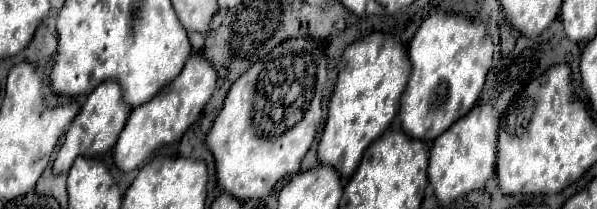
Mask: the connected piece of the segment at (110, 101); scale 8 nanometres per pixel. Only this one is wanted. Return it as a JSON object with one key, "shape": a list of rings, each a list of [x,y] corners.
{"shape":[[[107,80],[101,82],[87,98],[87,102],[83,104],[81,112],[75,116],[73,124],[69,126],[67,134],[65,134],[65,144],[61,144],[57,158],[53,162],[53,174],[61,174],[67,172],[71,168],[71,164],[75,162],[77,156],[99,156],[103,152],[107,152],[109,148],[115,146],[125,122],[129,116],[129,106],[123,102],[121,96],[121,86],[115,80]]]}

